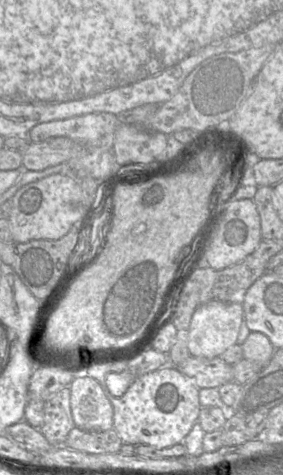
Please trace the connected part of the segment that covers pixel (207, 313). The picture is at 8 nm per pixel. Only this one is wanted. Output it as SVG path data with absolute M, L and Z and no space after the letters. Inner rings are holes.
M209 301L199 306L191 319L188 349L193 357L220 357L237 344L244 310L240 303Z

